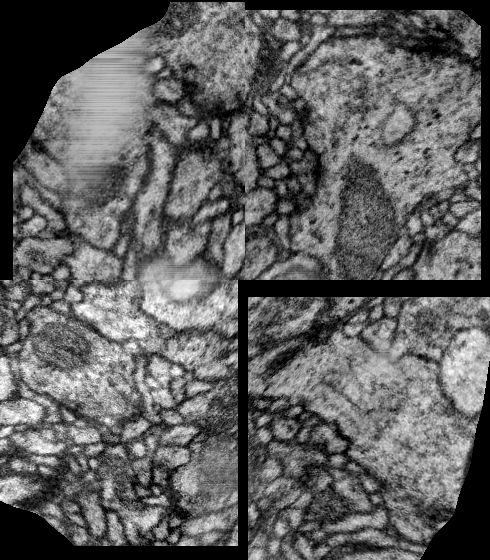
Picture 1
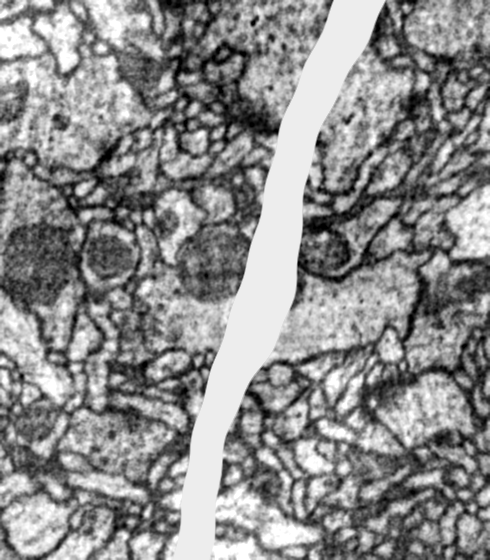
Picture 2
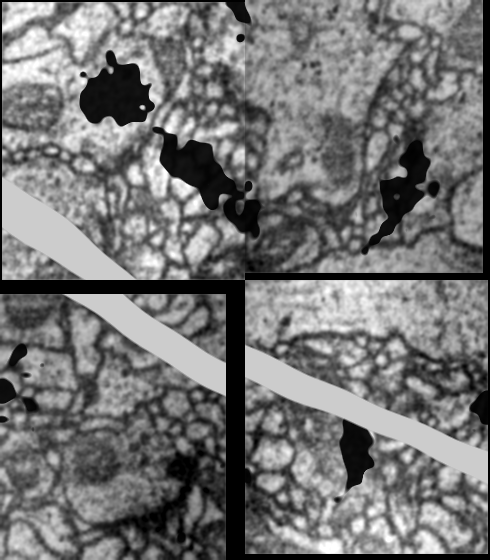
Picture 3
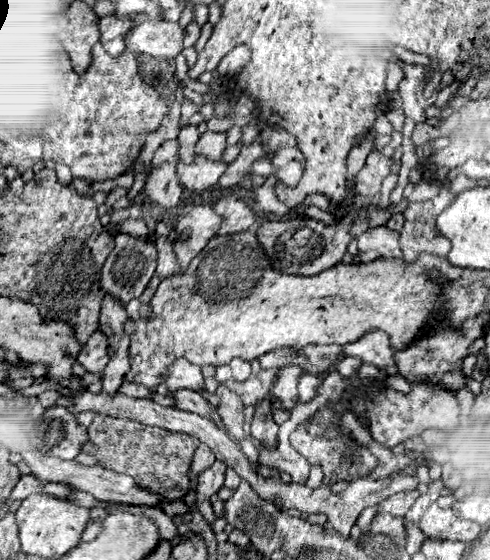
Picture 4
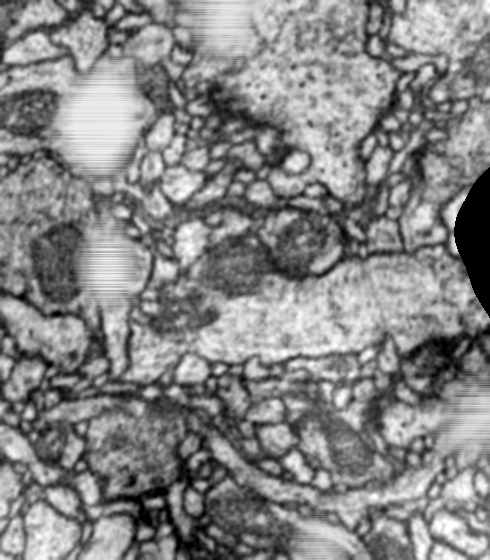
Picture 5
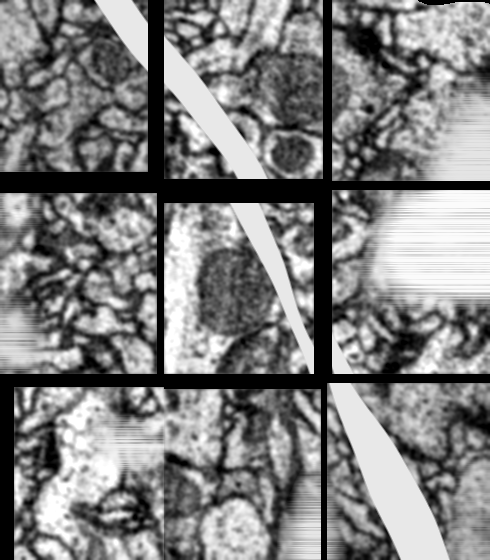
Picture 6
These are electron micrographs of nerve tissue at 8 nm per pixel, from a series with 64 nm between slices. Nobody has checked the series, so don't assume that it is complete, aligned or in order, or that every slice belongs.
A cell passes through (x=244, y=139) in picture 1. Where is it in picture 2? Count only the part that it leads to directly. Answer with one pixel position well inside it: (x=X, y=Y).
(x=142, y=138)

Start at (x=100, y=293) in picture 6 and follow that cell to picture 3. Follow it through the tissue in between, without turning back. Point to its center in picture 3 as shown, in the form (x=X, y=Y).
(x=276, y=454)

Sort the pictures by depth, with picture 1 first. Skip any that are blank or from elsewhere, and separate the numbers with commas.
1, 3, 5, 4, 2, 6

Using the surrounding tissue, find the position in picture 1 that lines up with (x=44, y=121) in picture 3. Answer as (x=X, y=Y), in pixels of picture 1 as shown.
(x=167, y=30)

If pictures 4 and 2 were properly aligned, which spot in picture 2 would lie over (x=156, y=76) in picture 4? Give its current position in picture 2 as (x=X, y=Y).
(x=137, y=74)

